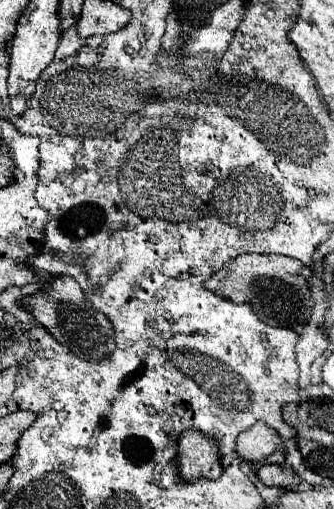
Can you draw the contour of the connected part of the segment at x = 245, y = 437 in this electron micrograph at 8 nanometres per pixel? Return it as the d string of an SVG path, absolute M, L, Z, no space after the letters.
M259 421L249 431L243 431L237 437L237 453L251 463L279 463L283 465L287 457L287 443L279 437L279 433Z

